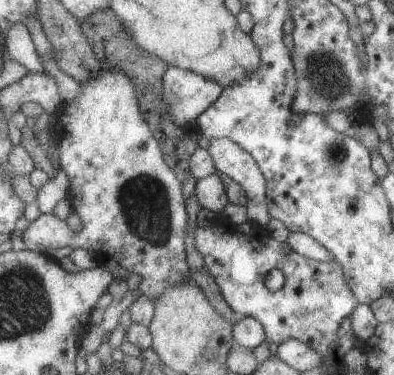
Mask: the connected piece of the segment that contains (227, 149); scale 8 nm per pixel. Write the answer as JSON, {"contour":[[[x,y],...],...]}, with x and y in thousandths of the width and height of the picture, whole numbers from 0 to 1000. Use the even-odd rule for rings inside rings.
{"contour":[[[533,371],[530,403],[551,453],[586,469],[629,520],[632,581],[645,597],[673,603],[685,592],[675,475],[640,408],[584,371]]]}

